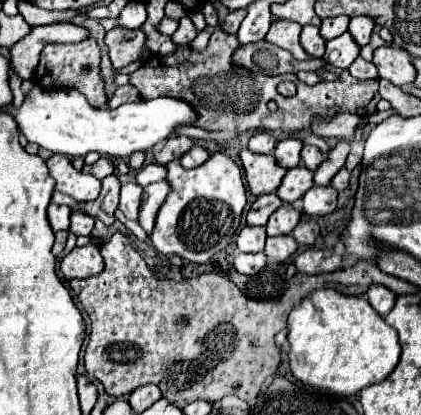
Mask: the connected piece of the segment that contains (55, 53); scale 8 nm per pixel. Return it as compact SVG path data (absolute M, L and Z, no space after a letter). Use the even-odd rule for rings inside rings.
M86 38L76 44L50 44L42 50L40 64L36 68L36 82L38 84L51 84L60 88L76 88L82 92L92 106L104 106L106 94L104 94L104 80L100 76L100 48L94 38ZM88 68L88 72L86 72Z

